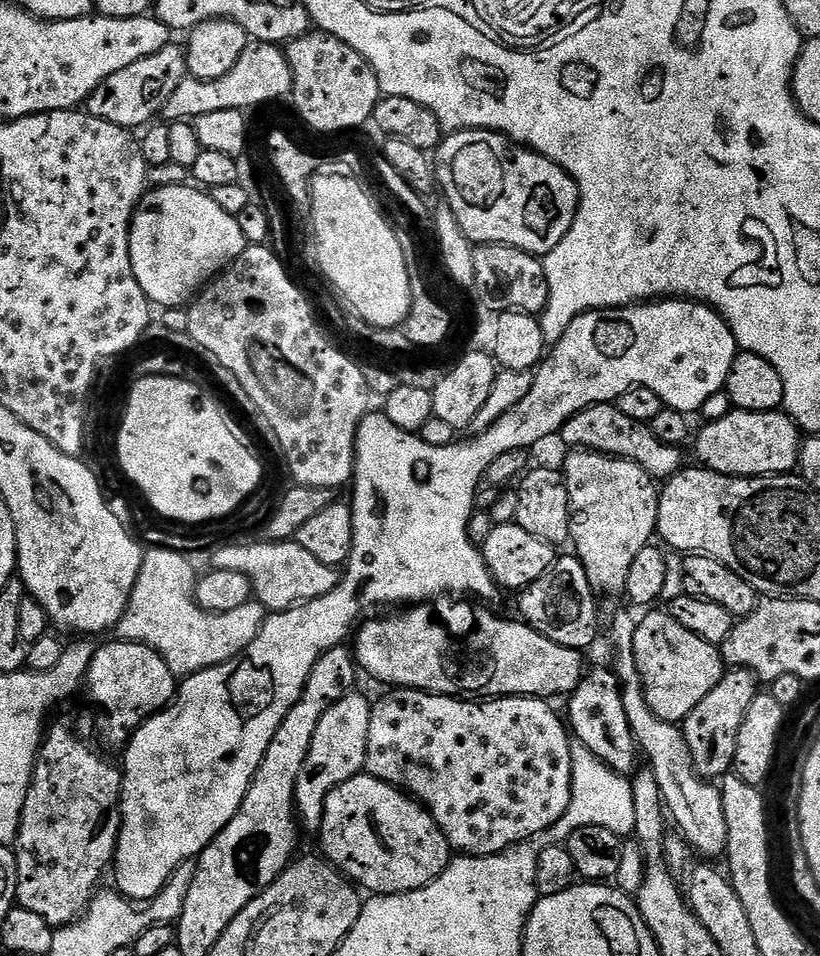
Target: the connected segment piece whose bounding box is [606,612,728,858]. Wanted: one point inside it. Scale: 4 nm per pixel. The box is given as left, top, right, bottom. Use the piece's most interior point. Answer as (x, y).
(694, 804)

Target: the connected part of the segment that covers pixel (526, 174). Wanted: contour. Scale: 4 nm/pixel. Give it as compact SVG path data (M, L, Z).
M469 128L466 132L445 135L434 153L434 167L439 191L444 191L448 199L445 200L447 207L451 208L454 218L458 218L458 226L462 226L466 238L476 246L504 244L507 248L517 248L543 258L566 238L566 230L570 230L580 205L578 186L562 166L529 148L520 147L499 132Z

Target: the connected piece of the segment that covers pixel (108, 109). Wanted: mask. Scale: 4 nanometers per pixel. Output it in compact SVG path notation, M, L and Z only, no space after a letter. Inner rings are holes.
M167 44L158 54L142 58L134 62L134 66L126 66L126 70L118 70L118 74L110 74L106 82L99 84L88 95L86 111L94 118L114 122L114 126L122 126L129 130L140 130L151 125L159 117L156 115L159 114L160 107L163 104L165 107L171 101L174 90L178 90L178 86L184 81L186 52L181 45L179 48L178 44Z

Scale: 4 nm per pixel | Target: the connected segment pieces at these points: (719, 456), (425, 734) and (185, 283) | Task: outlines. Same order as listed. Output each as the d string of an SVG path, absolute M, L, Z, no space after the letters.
M733 410L726 418L707 421L705 428L695 433L696 456L703 467L723 476L782 476L799 465L802 433L791 416L783 410L775 412L741 412Z
M393 687L379 701L373 703L370 714L370 738L366 750L364 772L378 778L382 782L392 784L420 801L428 813L438 822L442 834L448 844L457 853L465 856L496 857L499 852L509 851L515 844L532 840L538 834L550 830L566 814L572 798L571 746L573 737L566 727L565 721L551 708L549 701L535 696L501 696L477 702L472 698L454 696L435 696L432 692L423 692L417 688Z
M184 184L149 187L136 203L136 212L132 215L130 262L134 266L134 278L138 278L138 286L142 286L149 301L153 305L160 304L161 309L185 307L249 247L248 239L242 234L242 226L238 226L235 216L226 214L226 210L222 210L222 206L218 206L207 191L191 187L187 188Z

